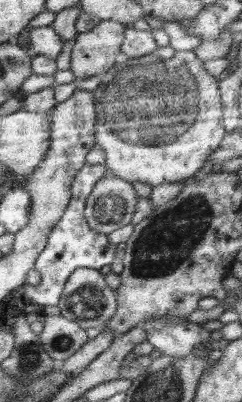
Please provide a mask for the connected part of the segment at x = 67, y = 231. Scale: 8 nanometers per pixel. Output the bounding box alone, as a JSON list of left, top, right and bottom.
[24,164,115,307]

